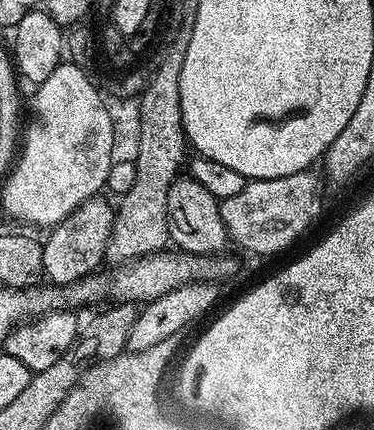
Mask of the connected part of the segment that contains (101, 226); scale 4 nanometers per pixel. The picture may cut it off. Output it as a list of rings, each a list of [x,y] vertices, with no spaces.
[[[95,197],[87,203],[80,204],[74,212],[49,232],[44,239],[44,275],[51,284],[65,285],[75,283],[77,279],[84,279],[95,274],[94,271],[106,259],[108,237],[112,233],[115,208],[110,207]]]

